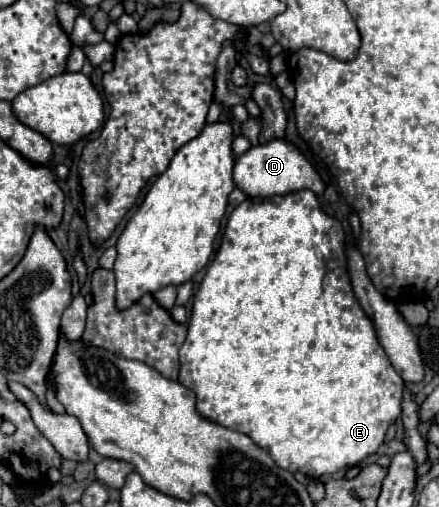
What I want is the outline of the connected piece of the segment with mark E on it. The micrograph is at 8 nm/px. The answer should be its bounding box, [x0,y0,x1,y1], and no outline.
[179,190,403,478]

